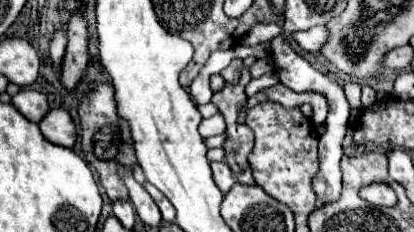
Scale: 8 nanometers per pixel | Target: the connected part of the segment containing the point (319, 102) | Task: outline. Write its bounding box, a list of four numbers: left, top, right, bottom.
[301,92,328,125]

